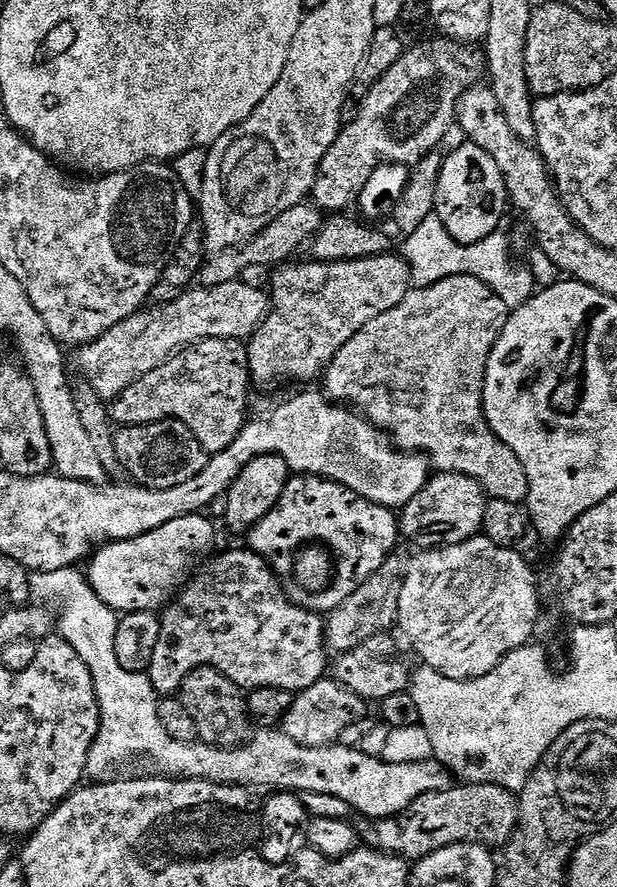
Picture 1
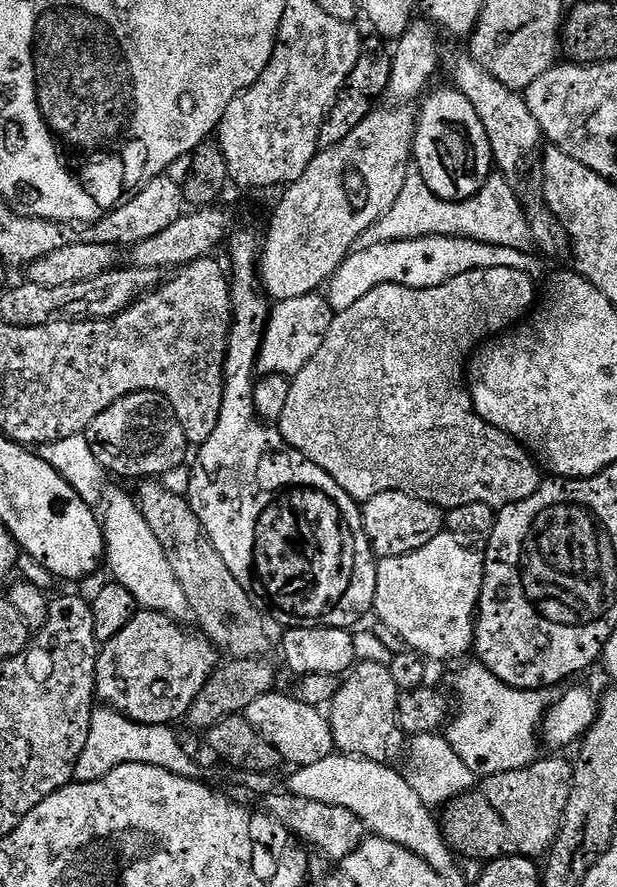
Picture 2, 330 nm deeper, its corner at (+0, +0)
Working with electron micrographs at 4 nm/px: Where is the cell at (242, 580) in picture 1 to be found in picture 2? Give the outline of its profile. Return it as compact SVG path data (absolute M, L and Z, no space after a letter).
M140 610L117 636L103 641L96 658L96 700L139 724L171 725L179 716L187 717L194 698L217 671L218 649L207 636L195 636L180 624L162 612Z

